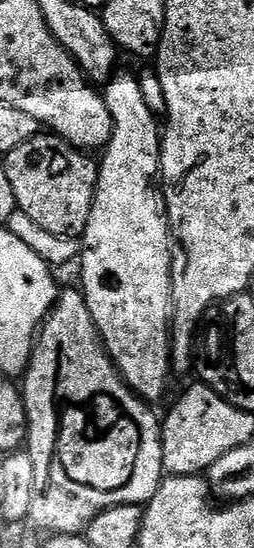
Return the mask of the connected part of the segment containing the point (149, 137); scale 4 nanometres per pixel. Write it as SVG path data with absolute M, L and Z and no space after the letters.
M118 71L109 77L103 88L105 105L113 116L113 133L108 144L103 149L97 169L97 189L91 206L89 221L85 227L83 247L79 252L79 265L81 264L80 287L85 294L87 310L91 310L91 318L95 322L97 332L105 343L105 351L109 353L113 363L116 364L118 373L122 380L146 402L161 400L165 396L165 387L168 386L168 376L171 376L171 305L173 303L173 254L171 251L171 225L169 223L169 212L165 208L165 193L161 187L161 141L163 139L163 128L159 123L159 116L148 106L144 97L145 88L129 72Z

